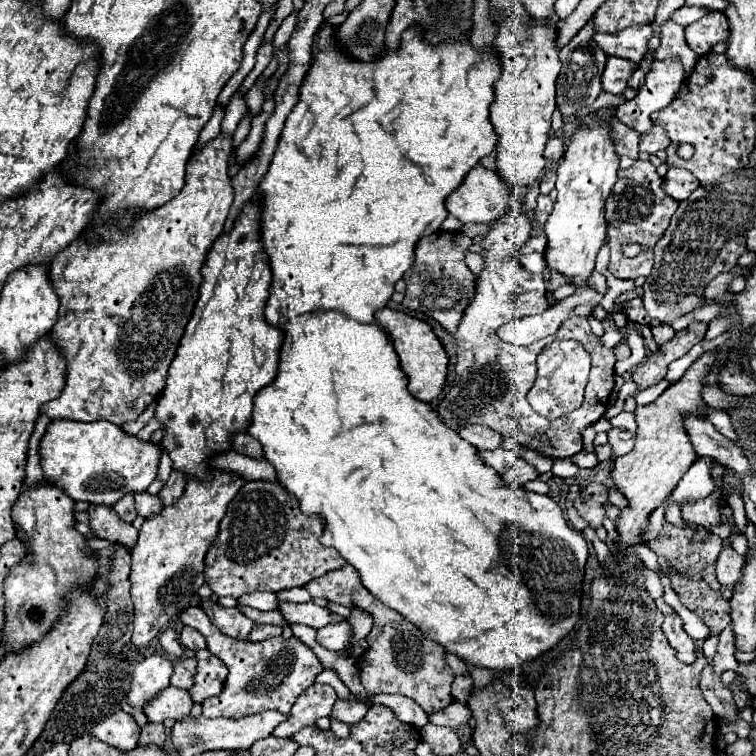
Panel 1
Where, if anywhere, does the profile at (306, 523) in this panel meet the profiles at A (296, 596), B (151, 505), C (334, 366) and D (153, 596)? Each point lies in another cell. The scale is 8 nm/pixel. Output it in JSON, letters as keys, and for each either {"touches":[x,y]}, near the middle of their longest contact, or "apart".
{"A":{"touches":[290,588]},"B":"apart","C":{"touches":[316,514]},"D":{"touches":[217,532]}}

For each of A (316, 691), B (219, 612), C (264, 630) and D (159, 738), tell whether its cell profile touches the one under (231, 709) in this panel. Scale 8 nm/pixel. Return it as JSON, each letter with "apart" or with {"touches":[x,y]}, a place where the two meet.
{"A":{"touches":[299,695]},"B":{"touches":[218,627]},"C":{"touches":[265,639]},"D":"apart"}

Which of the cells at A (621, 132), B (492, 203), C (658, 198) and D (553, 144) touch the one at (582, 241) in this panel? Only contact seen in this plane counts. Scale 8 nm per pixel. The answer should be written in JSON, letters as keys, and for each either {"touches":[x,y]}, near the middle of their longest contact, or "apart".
{"A":{"touches":[613,139]},"B":"apart","C":{"touches":[605,202]},"D":{"touches":[561,158]}}

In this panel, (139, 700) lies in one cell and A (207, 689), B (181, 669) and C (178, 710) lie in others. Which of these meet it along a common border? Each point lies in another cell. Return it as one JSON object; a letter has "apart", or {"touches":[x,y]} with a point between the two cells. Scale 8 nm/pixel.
{"A":"apart","B":{"touches":[171,675]},"C":{"touches":[155,696]}}

